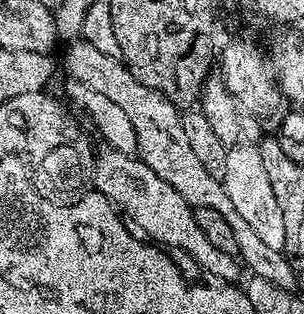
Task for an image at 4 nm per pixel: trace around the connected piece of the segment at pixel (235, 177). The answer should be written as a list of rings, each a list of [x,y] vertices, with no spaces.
[[[240,142],[227,148],[221,169],[221,183],[229,202],[233,202],[233,210],[249,222],[249,230],[254,230],[257,238],[265,242],[272,250],[283,252],[285,246],[285,218],[281,206],[277,206],[277,198],[273,195],[273,186],[269,186],[269,177],[265,175],[265,162],[261,162],[261,154],[254,143]]]

